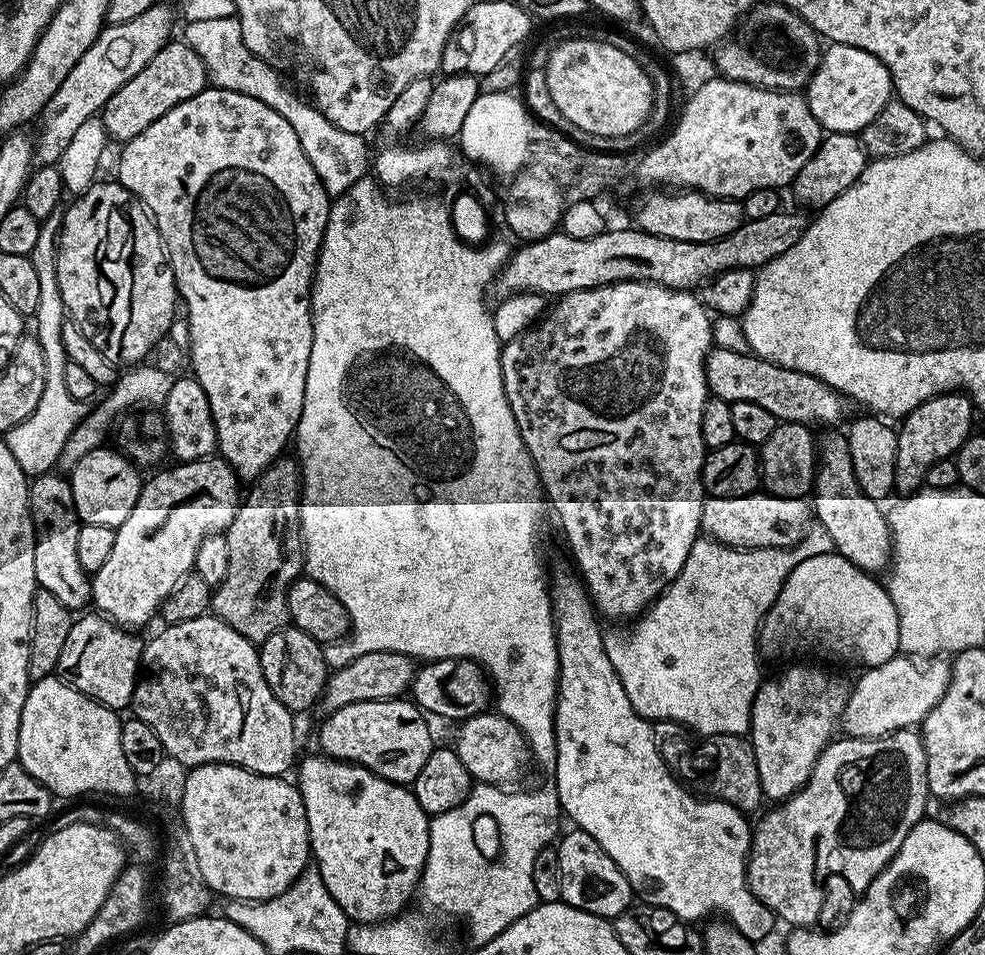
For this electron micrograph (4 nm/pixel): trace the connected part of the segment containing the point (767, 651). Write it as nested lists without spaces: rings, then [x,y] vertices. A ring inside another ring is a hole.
[[[833,550],[826,554],[818,554],[814,558],[806,558],[806,562],[798,562],[798,566],[794,566],[794,570],[790,570],[790,578],[786,578],[786,582],[782,586],[782,590],[778,594],[778,598],[770,606],[770,610],[764,615],[764,621],[760,624],[758,633],[758,652],[765,661],[768,660],[788,660],[793,658],[808,658],[813,652],[816,656],[829,656],[832,660],[845,660],[848,664],[864,664],[865,669],[877,668],[882,666],[882,662],[890,662],[890,658],[894,658],[900,652],[900,631],[898,630],[898,610],[894,606],[894,602],[890,598],[887,587],[883,583],[880,584],[875,575],[871,572],[863,572],[858,566],[854,566],[854,562],[850,562],[841,556],[839,552]]]

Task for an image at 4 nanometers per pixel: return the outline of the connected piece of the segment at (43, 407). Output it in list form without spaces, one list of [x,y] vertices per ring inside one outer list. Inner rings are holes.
[[[56,209],[41,221],[38,242],[35,243],[30,255],[31,261],[34,262],[34,270],[37,271],[39,286],[34,335],[42,346],[42,358],[46,358],[46,386],[42,386],[42,399],[38,401],[34,414],[18,422],[18,426],[14,426],[6,433],[10,454],[14,454],[18,466],[22,466],[24,475],[29,478],[44,476],[57,467],[67,440],[90,412],[89,405],[85,401],[73,398],[66,390],[64,370],[69,359],[62,346],[62,326],[66,313],[62,302],[62,290],[58,290],[56,258],[57,240],[62,227],[63,213]]]

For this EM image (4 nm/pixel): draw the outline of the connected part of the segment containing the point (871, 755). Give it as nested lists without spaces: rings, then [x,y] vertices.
[[[905,730],[903,732],[891,732],[878,738],[862,738],[854,736],[851,738],[833,739],[827,744],[814,766],[808,781],[800,787],[800,791],[788,797],[787,800],[777,803],[773,812],[768,812],[761,818],[750,832],[752,849],[746,852],[748,862],[748,889],[760,899],[760,903],[766,905],[768,909],[781,921],[784,920],[788,926],[812,926],[817,923],[820,911],[824,908],[824,879],[827,876],[841,876],[856,894],[862,894],[870,886],[870,882],[876,875],[890,863],[894,854],[898,854],[898,846],[902,846],[906,834],[922,819],[925,819],[924,807],[930,801],[928,791],[928,775],[926,774],[926,750],[924,749],[924,737],[919,731]]]

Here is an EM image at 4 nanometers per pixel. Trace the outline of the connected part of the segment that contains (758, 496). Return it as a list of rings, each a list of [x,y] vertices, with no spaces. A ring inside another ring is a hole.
[[[757,490],[738,498],[708,496],[704,501],[700,527],[705,537],[731,548],[789,548],[804,539],[813,520],[814,512],[807,499],[774,496]]]

